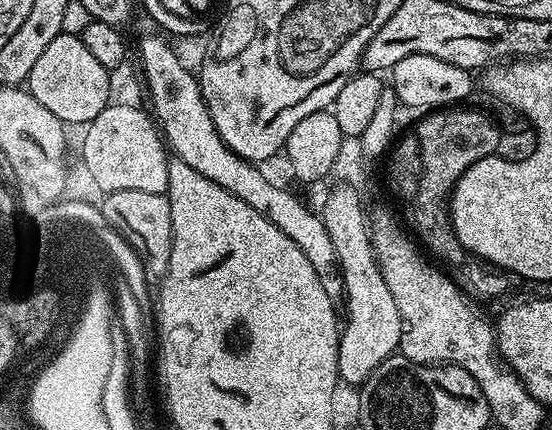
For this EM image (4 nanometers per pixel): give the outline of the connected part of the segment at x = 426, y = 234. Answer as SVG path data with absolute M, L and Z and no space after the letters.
M452 107L427 112L427 116L414 129L415 139L420 145L421 175L418 187L410 197L410 221L415 231L413 234L433 260L452 267L463 265L466 250L450 223L447 197L463 173L495 154L502 132L488 116L464 108Z

